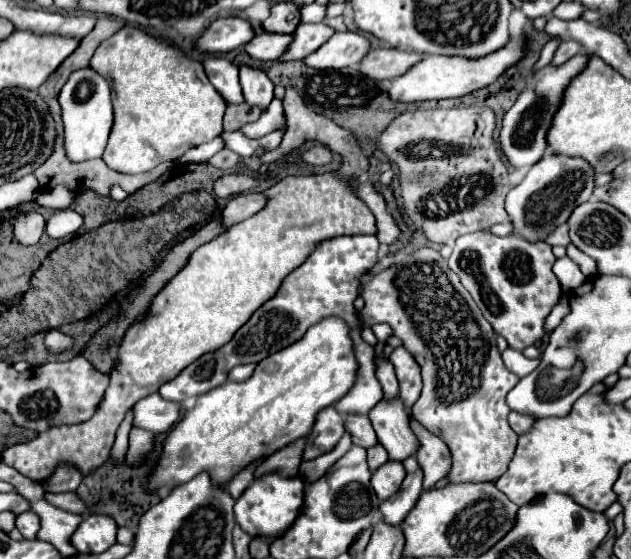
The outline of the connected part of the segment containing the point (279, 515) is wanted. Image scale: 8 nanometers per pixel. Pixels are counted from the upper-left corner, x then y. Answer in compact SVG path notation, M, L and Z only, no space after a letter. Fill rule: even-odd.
M280 471L256 477L234 505L236 523L248 535L280 535L280 533L284 533L298 517L298 509L304 503L304 487L306 487L306 483L302 479L282 475Z

